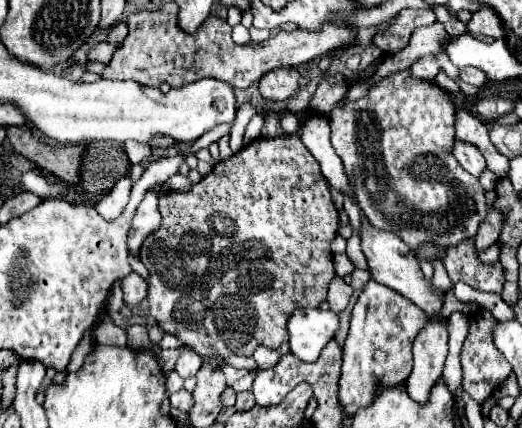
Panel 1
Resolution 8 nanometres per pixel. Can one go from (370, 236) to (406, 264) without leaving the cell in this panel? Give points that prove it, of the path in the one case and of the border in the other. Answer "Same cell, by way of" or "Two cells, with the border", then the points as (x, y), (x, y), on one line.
Same cell, by way of (387, 252)

